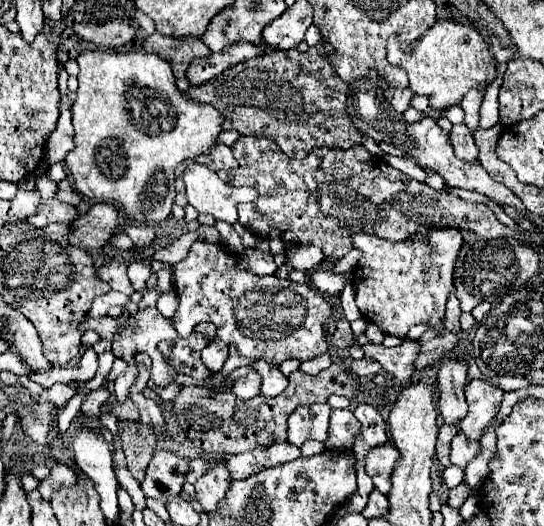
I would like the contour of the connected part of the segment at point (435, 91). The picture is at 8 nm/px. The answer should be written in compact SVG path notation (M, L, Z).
M438 20L434 28L430 28L418 42L414 42L414 52L410 56L400 50L400 44L394 36L388 38L388 62L408 72L408 88L414 94L428 96L432 110L458 106L468 90L476 88L484 92L496 78L496 60L490 56L484 38L474 28L456 22L446 24Z

